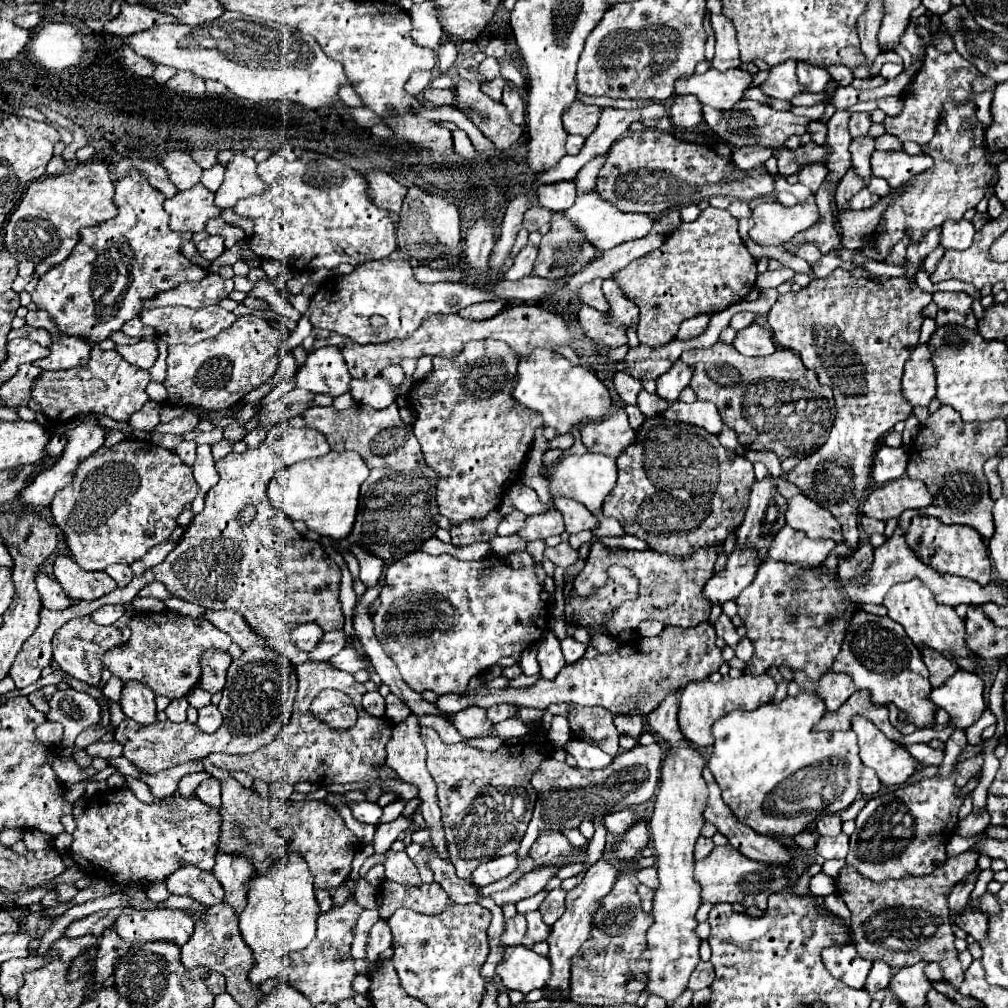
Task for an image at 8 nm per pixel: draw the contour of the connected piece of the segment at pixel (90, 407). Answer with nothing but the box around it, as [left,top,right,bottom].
[32,346,150,424]

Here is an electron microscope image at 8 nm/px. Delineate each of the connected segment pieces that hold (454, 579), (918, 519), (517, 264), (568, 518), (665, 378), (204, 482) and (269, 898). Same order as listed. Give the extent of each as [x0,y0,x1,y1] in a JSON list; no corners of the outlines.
[[372,550,548,694],[906,514,992,586],[504,244,538,280],[554,496,598,534],[656,362,692,404],[192,444,219,494],[240,854,320,986]]

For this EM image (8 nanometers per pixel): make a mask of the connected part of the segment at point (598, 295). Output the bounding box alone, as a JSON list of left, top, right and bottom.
[580,278,610,312]

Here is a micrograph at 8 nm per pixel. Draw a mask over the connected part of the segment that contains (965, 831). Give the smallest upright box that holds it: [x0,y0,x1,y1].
[954,812,990,838]

